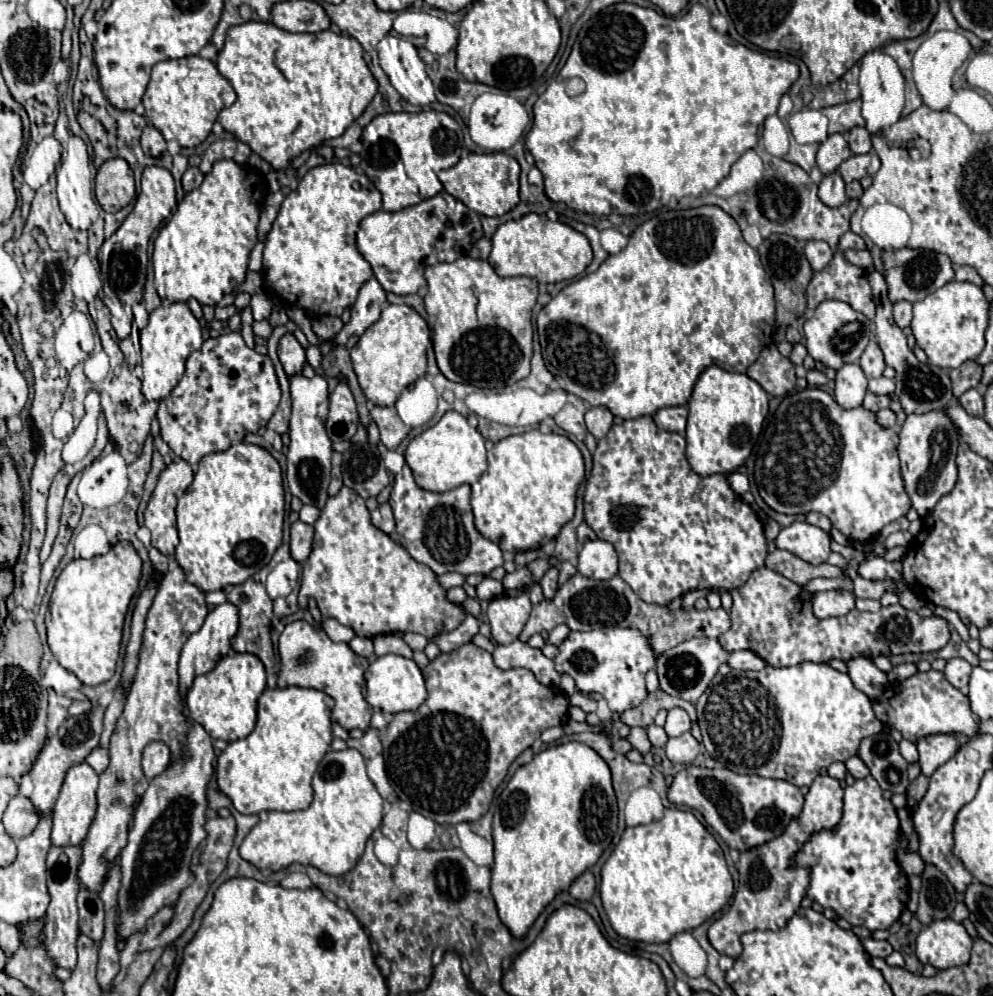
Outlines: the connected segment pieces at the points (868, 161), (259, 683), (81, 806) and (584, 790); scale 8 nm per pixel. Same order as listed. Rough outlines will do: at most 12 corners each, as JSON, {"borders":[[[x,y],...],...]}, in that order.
{"borders":[[[874,152],[850,156],[838,172],[844,182],[874,176],[880,158]],[[254,654],[194,680],[188,718],[214,740],[246,738],[266,688]],[[68,768],[54,806],[52,842],[80,844],[96,814],[98,774]],[[582,742],[516,770],[490,886],[522,938],[616,832],[608,764]]]}

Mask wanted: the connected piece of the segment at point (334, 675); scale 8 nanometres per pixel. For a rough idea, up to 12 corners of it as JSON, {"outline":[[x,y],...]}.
{"outline":[[286,624],[278,688],[334,698],[332,722],[366,730],[368,660],[320,624]]}

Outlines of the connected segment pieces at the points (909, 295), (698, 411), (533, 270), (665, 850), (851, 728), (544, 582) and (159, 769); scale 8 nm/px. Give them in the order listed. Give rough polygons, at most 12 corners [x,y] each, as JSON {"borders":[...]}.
{"borders":[[[932,250],[884,252],[892,302],[924,300],[954,278]],[[706,368],[688,402],[698,476],[740,468],[768,414],[766,390]],[[542,214],[498,226],[498,276],[544,284],[592,262],[588,238]],[[688,810],[626,828],[602,866],[618,936],[670,942],[732,894]],[[716,674],[702,744],[736,774],[810,786],[884,724],[848,674]],[[558,570],[542,576],[540,586],[544,598],[552,598],[558,588]],[[150,742],[142,752],[142,770],[148,780],[170,764],[170,750]]]}

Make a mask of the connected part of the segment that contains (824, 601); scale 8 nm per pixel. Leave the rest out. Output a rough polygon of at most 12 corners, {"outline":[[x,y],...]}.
{"outline":[[828,590],[812,596],[816,618],[844,616],[854,594]]}

